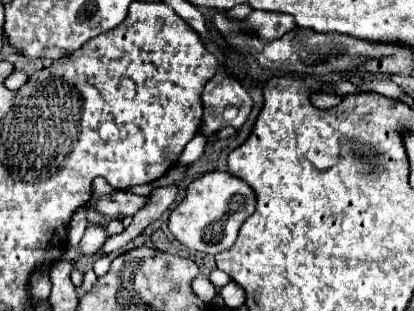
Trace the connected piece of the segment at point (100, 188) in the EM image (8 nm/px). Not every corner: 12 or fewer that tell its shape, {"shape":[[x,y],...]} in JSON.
{"shape":[[102,177],[93,180],[95,198],[116,191]]}

